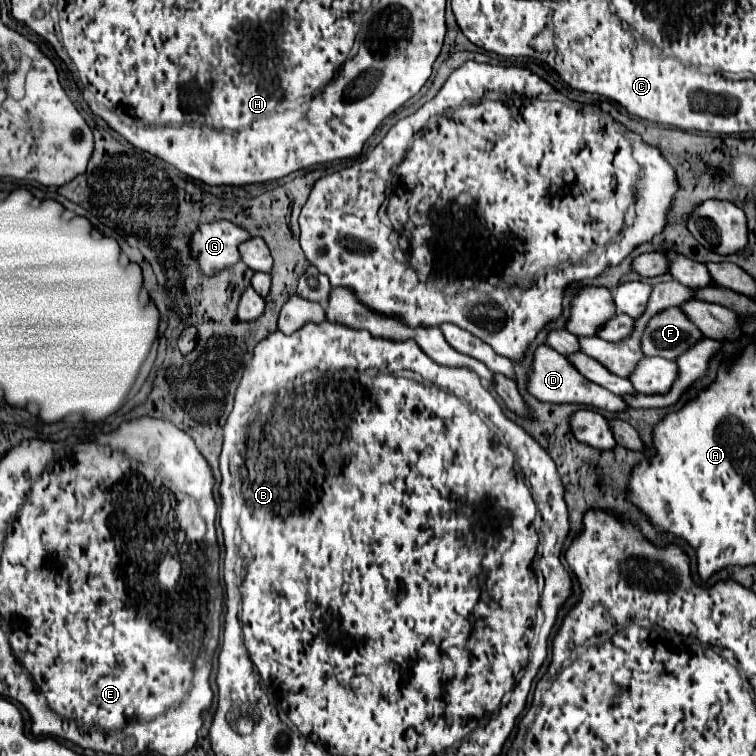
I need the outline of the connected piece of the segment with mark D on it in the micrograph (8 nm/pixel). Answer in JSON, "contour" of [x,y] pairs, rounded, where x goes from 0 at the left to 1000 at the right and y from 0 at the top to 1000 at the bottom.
{"contour":[[[712,458],[712,463],[706,466],[706,489],[698,497],[698,519],[717,532],[733,532],[733,534],[775,534],[804,545],[823,545],[831,540],[831,534],[825,534],[825,526],[767,497],[767,492],[762,492],[762,487],[751,481],[751,474],[738,468],[728,458]]]}

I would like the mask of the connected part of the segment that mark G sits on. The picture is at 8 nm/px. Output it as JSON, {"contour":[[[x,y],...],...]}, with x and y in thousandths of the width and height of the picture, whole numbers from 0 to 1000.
{"contour":[[[304,291],[265,296],[257,310],[257,341],[265,352],[265,360],[283,365],[286,360],[294,360],[317,347],[315,325],[328,315],[328,304]]]}

